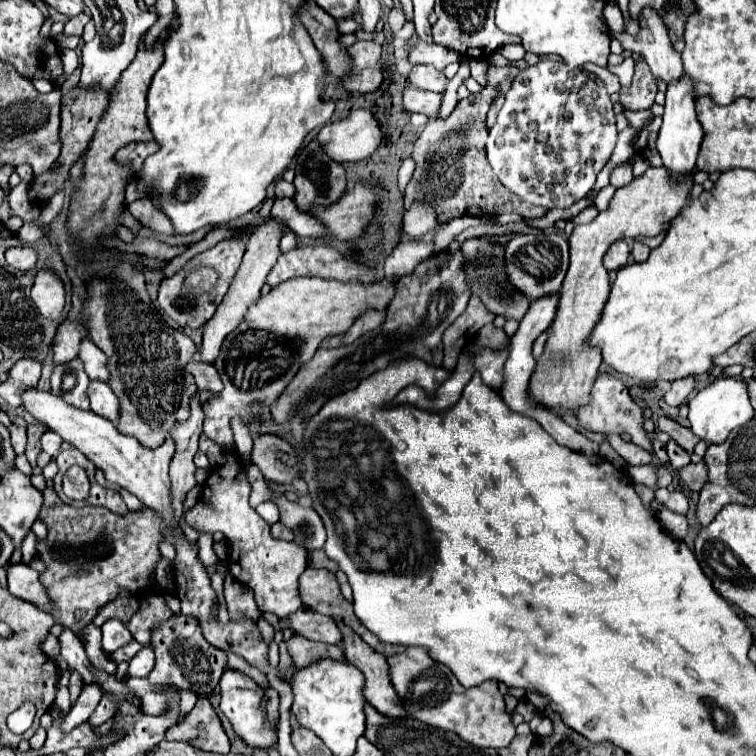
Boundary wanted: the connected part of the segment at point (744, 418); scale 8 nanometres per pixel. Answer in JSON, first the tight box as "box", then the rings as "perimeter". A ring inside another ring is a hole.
{"box":[689,377,753,443],"perimeter":[[[719,377],[705,389],[701,389],[693,399],[689,399],[689,423],[693,433],[707,443],[723,443],[735,427],[745,425],[753,419],[753,407],[749,403],[749,395],[743,379]]]}

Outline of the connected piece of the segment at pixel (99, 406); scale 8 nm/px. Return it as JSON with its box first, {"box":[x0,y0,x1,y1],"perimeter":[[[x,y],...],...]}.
{"box":[87,381,119,421],"perimeter":[[[91,381],[87,387],[87,395],[91,399],[91,411],[93,413],[97,413],[109,421],[117,421],[119,401],[107,383]]]}

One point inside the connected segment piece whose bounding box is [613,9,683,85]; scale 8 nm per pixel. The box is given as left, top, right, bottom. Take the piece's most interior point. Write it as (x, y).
(652, 41)

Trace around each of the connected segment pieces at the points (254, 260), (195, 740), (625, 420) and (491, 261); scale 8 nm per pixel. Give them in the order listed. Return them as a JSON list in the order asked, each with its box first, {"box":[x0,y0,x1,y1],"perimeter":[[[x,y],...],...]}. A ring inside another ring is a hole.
[{"box":[201,221,283,363],"perimeter":[[[269,221],[269,223],[263,223],[263,225],[253,229],[253,237],[249,237],[249,241],[247,241],[247,251],[243,255],[243,263],[241,263],[241,267],[239,267],[231,287],[229,287],[227,295],[223,297],[221,305],[217,307],[215,315],[205,325],[203,345],[201,345],[201,361],[205,361],[205,363],[213,363],[215,361],[223,339],[241,323],[241,317],[245,315],[245,309],[249,307],[249,303],[253,303],[259,297],[259,291],[261,291],[269,271],[273,269],[273,265],[277,263],[277,259],[281,255],[281,251],[279,251],[281,235],[283,235],[281,233],[281,225],[277,221]]]},{"box":[165,697,229,753],"perimeter":[[[199,697],[197,705],[167,729],[165,739],[185,741],[211,753],[229,753],[229,739],[207,697]]]},{"box":[577,373,653,453],"perimeter":[[[599,373],[595,383],[593,383],[593,389],[589,393],[589,403],[579,407],[577,409],[577,419],[581,423],[581,427],[589,429],[589,431],[597,431],[597,433],[627,433],[631,435],[631,441],[643,449],[647,449],[649,453],[653,453],[653,447],[651,447],[651,441],[647,439],[645,435],[645,429],[643,429],[643,411],[641,407],[631,399],[629,395],[629,389],[611,373]]]},{"box":[461,237,531,321],"perimeter":[[[475,237],[475,239],[467,239],[465,243],[461,243],[461,253],[465,257],[463,263],[463,273],[465,273],[465,281],[471,293],[477,293],[479,299],[483,301],[483,305],[495,313],[495,315],[503,315],[505,319],[515,319],[521,321],[525,311],[529,309],[531,301],[511,285],[509,275],[505,271],[505,245],[503,243],[493,243],[487,237]]]}]

